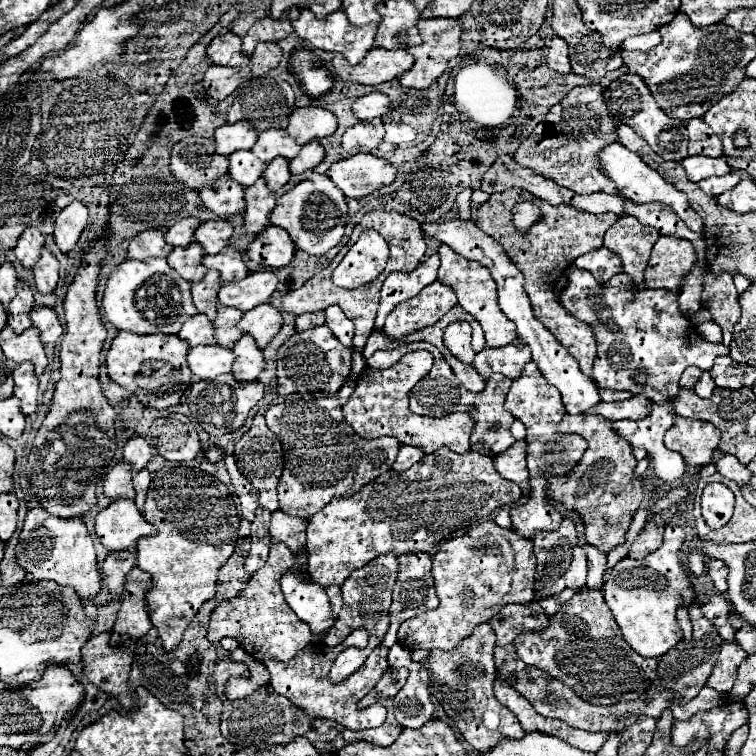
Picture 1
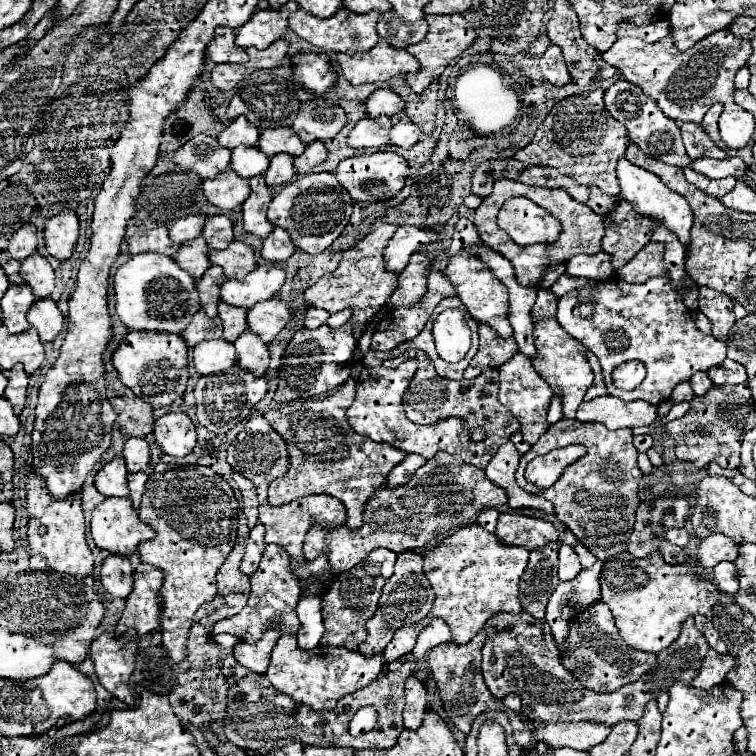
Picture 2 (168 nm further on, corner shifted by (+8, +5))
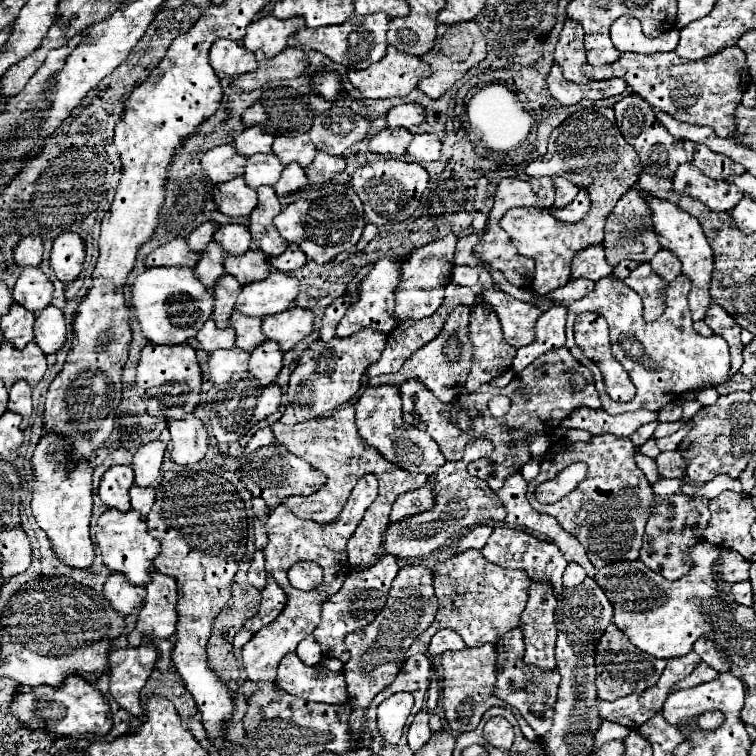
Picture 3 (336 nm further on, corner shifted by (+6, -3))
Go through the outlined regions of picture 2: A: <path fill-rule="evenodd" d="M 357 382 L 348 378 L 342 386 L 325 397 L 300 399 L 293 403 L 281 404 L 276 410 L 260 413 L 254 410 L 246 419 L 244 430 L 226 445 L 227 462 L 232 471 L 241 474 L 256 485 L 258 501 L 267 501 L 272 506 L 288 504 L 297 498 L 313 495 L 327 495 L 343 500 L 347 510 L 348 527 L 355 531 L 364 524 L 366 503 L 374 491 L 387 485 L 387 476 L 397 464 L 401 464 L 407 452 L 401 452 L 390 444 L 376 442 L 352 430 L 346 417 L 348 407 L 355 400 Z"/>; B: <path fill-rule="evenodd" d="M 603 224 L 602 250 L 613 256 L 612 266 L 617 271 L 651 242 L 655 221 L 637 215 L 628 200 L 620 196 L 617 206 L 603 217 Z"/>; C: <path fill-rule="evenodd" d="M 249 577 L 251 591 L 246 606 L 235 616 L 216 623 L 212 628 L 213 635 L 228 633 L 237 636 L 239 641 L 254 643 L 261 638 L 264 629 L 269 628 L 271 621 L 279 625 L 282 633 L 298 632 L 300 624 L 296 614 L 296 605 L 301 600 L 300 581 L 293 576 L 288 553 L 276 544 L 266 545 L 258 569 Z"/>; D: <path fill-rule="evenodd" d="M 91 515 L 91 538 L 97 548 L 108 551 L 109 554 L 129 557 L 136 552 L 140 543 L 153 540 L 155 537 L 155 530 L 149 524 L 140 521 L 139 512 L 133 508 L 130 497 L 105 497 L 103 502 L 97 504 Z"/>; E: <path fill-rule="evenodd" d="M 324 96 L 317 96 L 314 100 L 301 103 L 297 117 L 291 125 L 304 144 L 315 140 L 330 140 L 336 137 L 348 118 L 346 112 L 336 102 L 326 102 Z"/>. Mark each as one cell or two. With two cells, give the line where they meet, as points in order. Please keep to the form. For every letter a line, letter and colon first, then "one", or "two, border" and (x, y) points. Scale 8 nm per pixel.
A: two, border (263, 413), (285, 442), (290, 457), (287, 471), (269, 484), (267, 500)
B: one
C: one
D: one
E: one

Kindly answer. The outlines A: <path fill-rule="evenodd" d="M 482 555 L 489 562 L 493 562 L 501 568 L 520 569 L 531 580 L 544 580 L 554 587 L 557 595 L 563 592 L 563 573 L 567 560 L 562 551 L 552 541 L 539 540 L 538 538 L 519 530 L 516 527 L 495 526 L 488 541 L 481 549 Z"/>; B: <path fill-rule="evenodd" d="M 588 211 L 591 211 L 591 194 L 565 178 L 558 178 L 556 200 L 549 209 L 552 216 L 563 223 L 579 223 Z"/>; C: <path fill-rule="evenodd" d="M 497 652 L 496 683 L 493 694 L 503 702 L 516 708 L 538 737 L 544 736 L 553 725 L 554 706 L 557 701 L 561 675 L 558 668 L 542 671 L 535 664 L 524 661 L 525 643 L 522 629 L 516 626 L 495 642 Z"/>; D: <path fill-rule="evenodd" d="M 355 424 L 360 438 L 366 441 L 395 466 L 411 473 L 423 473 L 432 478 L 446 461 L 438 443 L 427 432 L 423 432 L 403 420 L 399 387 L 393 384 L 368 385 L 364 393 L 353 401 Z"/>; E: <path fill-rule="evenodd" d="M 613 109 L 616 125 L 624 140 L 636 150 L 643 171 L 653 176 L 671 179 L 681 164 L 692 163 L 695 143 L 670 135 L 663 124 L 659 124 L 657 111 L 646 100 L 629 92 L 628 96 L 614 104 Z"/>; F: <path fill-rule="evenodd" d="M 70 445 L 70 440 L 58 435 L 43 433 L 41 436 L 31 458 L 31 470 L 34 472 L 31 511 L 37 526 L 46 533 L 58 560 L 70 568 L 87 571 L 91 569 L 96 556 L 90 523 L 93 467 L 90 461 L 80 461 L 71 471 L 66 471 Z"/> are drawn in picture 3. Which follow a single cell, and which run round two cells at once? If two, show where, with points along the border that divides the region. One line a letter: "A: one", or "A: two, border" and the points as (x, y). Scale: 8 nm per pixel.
A: one
B: two, border (579, 188), (573, 198), (563, 208), (550, 208)
C: one
D: one
E: one
F: one

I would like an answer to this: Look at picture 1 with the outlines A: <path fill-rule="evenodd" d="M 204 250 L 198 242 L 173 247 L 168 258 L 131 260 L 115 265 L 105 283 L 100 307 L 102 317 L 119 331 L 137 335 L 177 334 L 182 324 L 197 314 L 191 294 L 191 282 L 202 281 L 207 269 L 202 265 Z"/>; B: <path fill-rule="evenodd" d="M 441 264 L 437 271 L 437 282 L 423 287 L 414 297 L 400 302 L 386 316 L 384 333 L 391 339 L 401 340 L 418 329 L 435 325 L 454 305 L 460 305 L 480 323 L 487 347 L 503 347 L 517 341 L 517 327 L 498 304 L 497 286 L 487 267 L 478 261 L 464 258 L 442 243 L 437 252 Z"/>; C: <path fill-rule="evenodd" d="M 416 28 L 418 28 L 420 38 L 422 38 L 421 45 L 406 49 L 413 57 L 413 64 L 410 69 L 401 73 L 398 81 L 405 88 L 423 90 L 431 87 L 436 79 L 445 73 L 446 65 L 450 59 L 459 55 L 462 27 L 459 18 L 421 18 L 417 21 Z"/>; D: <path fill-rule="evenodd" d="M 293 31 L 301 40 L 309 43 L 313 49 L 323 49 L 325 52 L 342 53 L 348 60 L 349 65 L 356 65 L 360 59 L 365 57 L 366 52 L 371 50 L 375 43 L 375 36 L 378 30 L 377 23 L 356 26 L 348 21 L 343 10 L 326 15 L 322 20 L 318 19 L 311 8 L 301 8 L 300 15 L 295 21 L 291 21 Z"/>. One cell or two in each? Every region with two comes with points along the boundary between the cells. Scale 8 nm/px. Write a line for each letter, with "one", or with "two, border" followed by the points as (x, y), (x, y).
A: two, border (167, 258), (166, 261), (182, 277), (190, 282)
B: two, border (437, 282), (445, 284), (453, 292), (458, 303)
C: one
D: one

